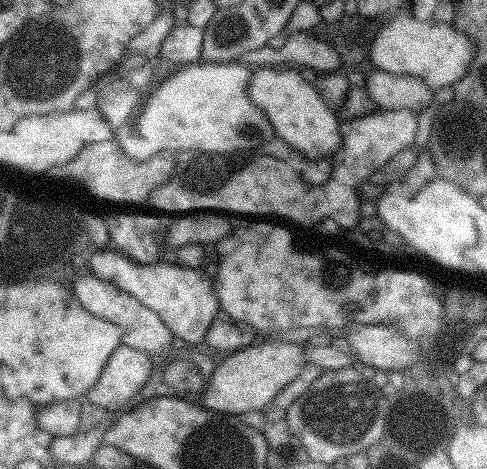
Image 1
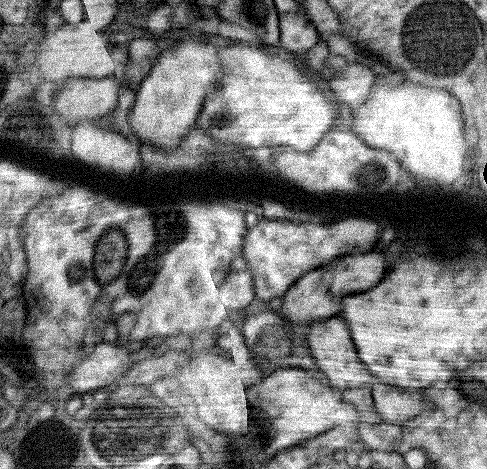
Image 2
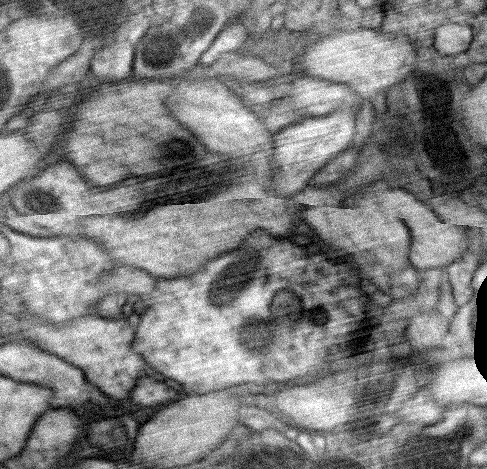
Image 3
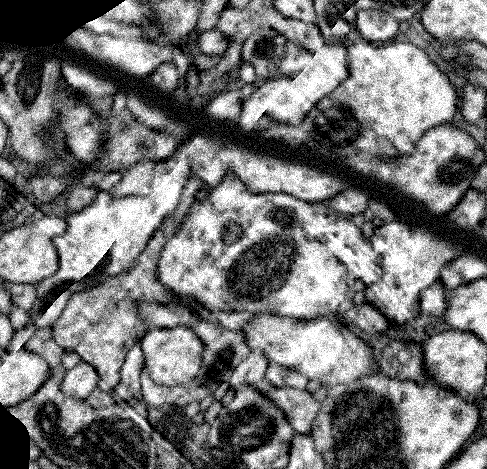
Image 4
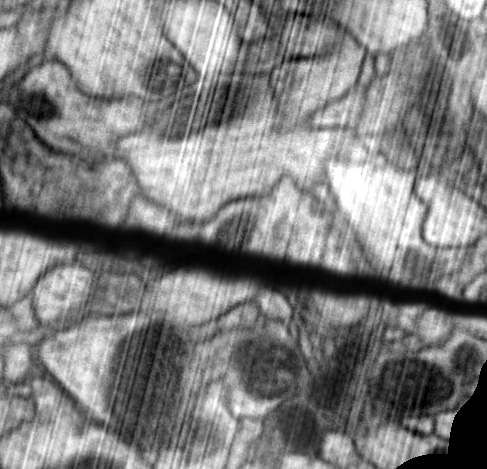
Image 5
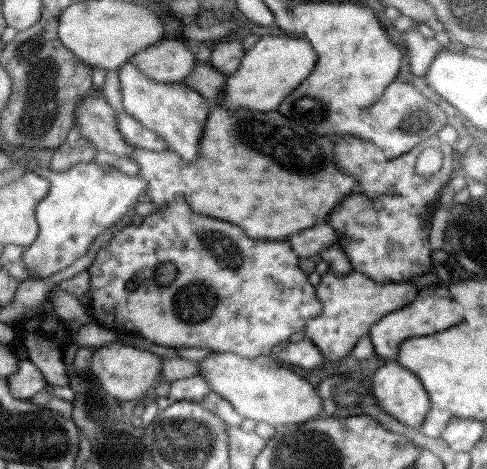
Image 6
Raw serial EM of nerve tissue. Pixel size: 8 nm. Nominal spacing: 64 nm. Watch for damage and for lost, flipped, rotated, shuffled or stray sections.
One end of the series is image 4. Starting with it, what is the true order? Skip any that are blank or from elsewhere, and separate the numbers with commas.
4, 5, 6, 3, 1, 2

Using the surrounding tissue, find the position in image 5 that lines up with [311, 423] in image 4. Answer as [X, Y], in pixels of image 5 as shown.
[212, 365]

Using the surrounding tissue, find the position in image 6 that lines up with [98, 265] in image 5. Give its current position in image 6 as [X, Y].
[363, 371]

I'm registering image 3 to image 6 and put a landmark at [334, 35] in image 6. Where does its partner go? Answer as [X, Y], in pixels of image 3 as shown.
[121, 112]

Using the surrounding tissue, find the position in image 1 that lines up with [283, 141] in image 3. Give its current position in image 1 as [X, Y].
[349, 133]

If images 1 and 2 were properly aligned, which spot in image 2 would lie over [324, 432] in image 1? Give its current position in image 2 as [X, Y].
[140, 454]

